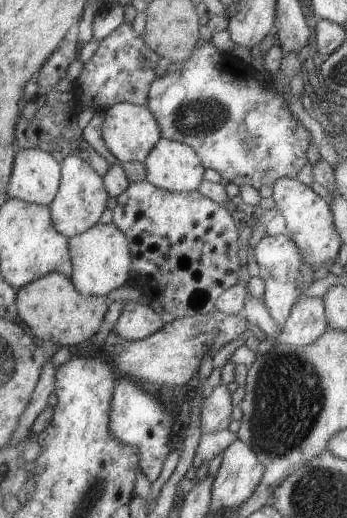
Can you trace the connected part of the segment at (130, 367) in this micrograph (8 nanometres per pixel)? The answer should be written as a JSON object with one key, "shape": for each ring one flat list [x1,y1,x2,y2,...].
{"shape":[[215,310,206,315,176,318,170,323,164,323,161,330,138,341,124,339,113,327,107,336,105,350,118,373,126,372,135,382,158,388,162,384,191,386,201,360,207,354,213,356,226,344,237,344,239,336,247,330,247,322,243,314,228,315]]}

